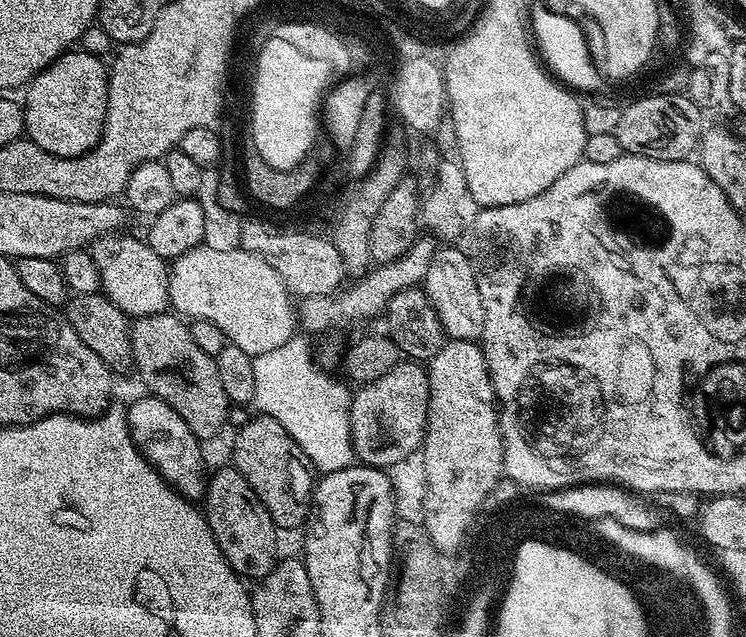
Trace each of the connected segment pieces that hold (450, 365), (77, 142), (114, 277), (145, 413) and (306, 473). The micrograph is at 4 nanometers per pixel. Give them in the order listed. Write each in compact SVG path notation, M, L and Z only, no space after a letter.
M445 339L442 350L438 350L438 354L434 354L434 358L427 361L426 371L428 373L429 382L428 427L425 430L422 451L424 455L428 457L428 529L432 536L436 537L437 544L444 545L444 547L448 548L449 545L456 544L458 539L460 539L460 533L464 531L464 525L468 523L468 518L475 516L475 511L482 507L484 499L491 496L501 483L504 470L504 440L500 436L500 413L496 403L496 391L494 390L492 379L488 373L484 349L477 341Z
M83 50L66 51L50 66L43 68L22 92L24 130L27 139L35 142L52 156L85 156L95 144L100 143L100 135L104 129L104 119L108 113L108 74L109 69L101 57Z
M124 235L103 236L101 240L93 240L90 245L94 266L98 266L100 275L99 291L129 318L168 312L169 261L154 254L154 250L150 250L150 246L143 239L135 240L132 236Z
M143 394L132 405L127 405L128 431L142 455L152 463L157 474L181 496L193 502L203 497L206 487L206 471L204 472L204 452L202 441L196 437L194 430L182 422L182 414L174 410L162 398L151 394Z
M263 414L253 415L245 424L239 425L235 432L236 437L232 440L231 467L238 469L242 478L246 478L246 482L250 482L254 494L258 494L258 498L262 498L262 506L266 506L277 529L296 528L299 524L301 527L308 518L314 487L314 469L312 463L306 458L302 446L298 446L298 442L294 442L294 438L290 438L290 434L286 434L286 430L282 430L279 422L274 422L274 418Z

